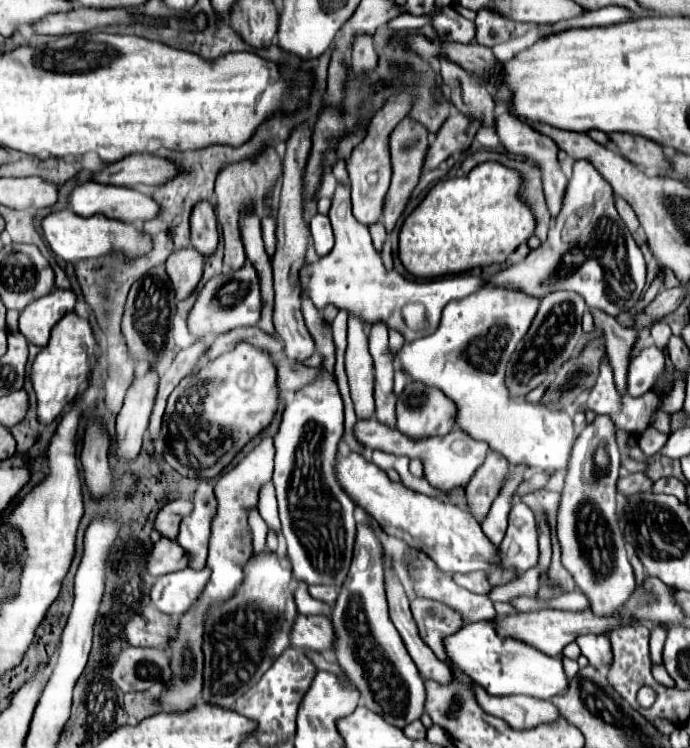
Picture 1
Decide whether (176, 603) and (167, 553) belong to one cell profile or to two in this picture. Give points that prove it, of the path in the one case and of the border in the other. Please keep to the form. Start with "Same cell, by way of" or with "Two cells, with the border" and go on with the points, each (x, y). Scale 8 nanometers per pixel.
Two cells, with the border (156, 579), (167, 574), (178, 572), (179, 570), (184, 570), (186, 567), (188, 567)

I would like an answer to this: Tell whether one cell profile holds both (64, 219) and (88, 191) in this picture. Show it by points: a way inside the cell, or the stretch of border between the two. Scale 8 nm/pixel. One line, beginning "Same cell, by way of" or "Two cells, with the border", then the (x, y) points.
Two cells, with the border (68, 209), (85, 218), (95, 214), (102, 214), (107, 218), (120, 220), (133, 225), (136, 229), (141, 229)

